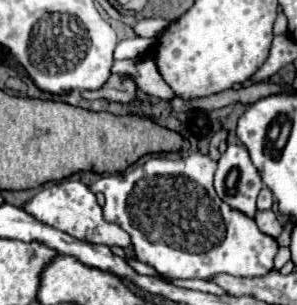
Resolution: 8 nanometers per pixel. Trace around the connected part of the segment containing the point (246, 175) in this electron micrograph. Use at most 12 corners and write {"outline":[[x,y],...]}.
{"outline":[[244,146],[218,160],[214,188],[232,210],[254,218],[262,178]]}

